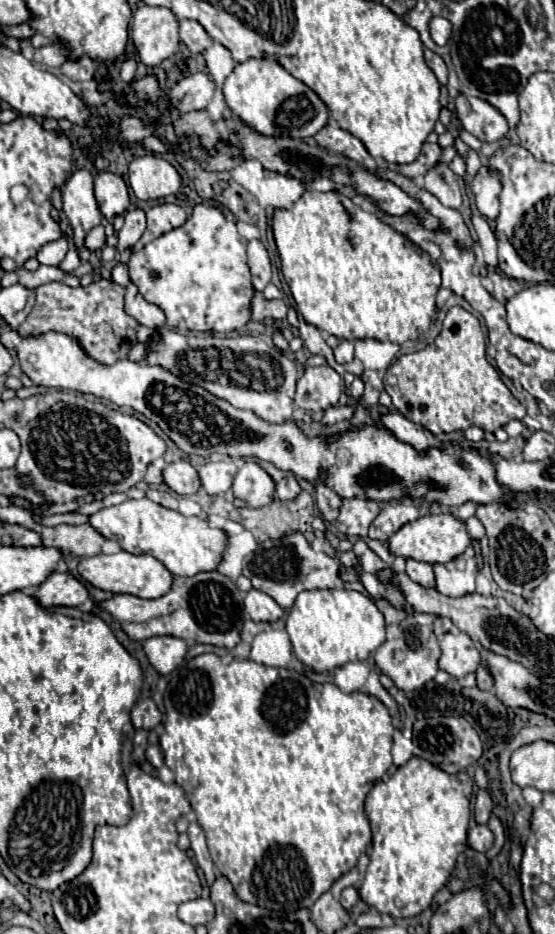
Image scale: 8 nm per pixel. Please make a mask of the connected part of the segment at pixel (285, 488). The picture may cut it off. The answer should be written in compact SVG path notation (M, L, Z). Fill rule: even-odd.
M286 474L278 484L276 484L276 494L280 500L292 500L294 496L298 496L300 486L298 480L294 478L294 474Z

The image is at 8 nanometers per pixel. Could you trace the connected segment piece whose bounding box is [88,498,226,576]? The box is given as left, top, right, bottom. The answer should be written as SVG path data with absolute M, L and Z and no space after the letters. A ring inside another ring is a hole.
M148 498L126 500L116 506L102 508L88 516L88 522L100 536L118 542L122 550L154 556L174 576L194 576L204 570L214 570L226 548L226 534L222 530L210 528L202 518L186 518L176 510L162 508Z

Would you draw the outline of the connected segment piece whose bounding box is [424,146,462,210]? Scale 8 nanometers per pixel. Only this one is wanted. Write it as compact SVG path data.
M454 146L444 148L442 162L424 176L424 188L428 192L432 192L444 206L454 208L454 210L458 210L458 206L462 206L462 186L460 186L458 178L452 174L452 170L448 168L448 162L456 154L458 152Z

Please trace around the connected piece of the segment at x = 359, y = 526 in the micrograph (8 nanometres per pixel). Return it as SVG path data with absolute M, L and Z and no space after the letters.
M344 498L340 516L336 518L334 526L340 534L348 538L364 538L368 534L370 524L380 514L386 502L366 500L366 498Z

